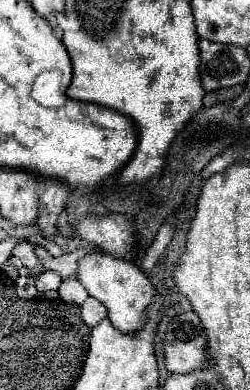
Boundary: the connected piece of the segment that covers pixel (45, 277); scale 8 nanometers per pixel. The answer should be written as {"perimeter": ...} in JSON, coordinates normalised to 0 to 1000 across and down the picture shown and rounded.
{"perimeter":[[[176,695],[176,700],[144,715],[144,741],[152,741],[160,751],[176,751],[176,746],[232,746],[240,726],[248,726],[248,710],[240,710],[224,695]]]}

